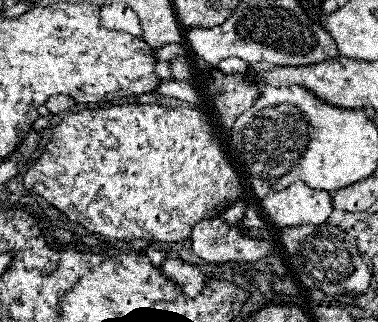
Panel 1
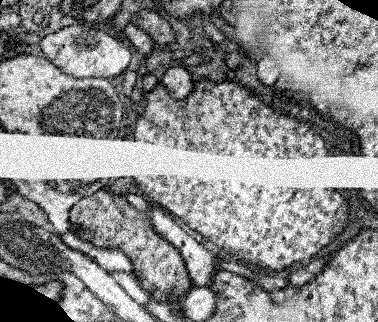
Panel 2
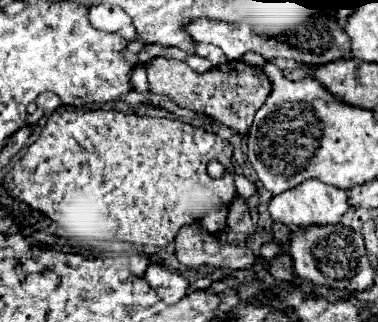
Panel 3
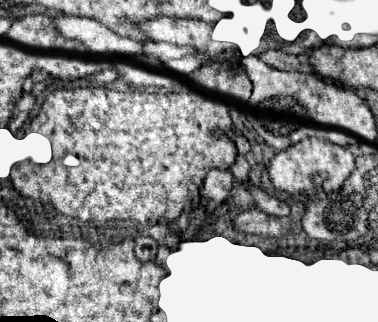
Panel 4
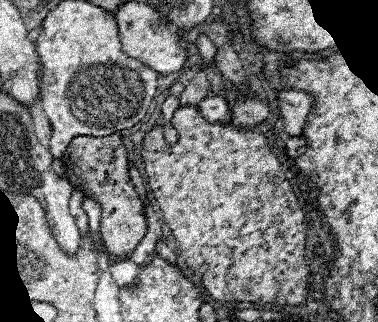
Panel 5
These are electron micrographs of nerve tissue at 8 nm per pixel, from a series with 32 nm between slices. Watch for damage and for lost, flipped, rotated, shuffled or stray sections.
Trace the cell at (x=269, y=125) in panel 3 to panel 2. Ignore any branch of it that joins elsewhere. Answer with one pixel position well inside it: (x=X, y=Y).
(x=58, y=118)

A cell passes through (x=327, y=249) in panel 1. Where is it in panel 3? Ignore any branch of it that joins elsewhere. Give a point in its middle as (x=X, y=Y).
(x=336, y=256)

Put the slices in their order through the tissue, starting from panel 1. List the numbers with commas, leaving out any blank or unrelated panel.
1, 3, 5, 4, 2

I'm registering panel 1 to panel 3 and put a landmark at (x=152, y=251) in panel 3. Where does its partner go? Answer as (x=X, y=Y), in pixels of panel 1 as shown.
(x=171, y=247)

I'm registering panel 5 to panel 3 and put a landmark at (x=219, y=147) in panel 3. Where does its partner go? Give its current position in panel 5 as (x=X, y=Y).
(x=150, y=146)

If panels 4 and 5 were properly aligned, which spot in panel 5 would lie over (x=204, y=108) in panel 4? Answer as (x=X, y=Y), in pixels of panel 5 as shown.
(x=155, y=157)

